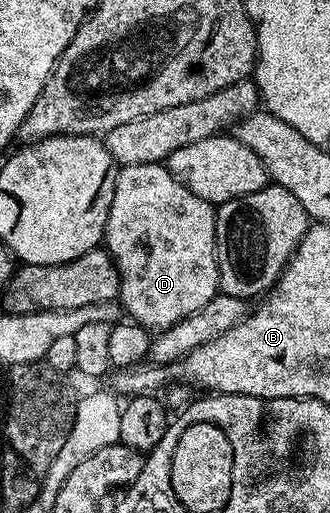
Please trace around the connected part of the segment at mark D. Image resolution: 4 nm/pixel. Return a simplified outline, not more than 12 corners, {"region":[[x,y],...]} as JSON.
{"region":[[117,172],[103,244],[154,333],[219,295],[214,205]]}

